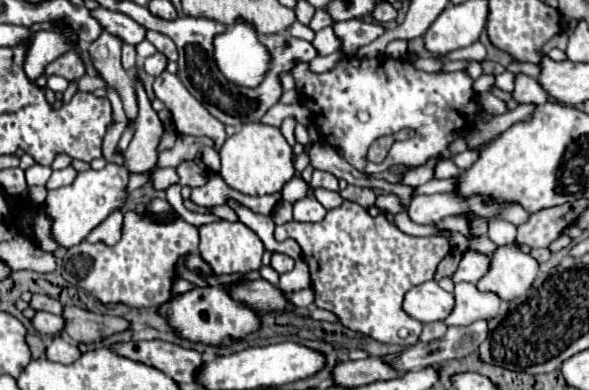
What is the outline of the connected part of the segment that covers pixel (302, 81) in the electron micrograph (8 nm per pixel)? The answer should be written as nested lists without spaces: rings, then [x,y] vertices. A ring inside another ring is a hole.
[[[352,55],[342,57],[338,65],[326,73],[314,73],[308,63],[296,61],[290,75],[296,81],[300,103],[310,109],[320,139],[332,149],[338,149],[354,169],[362,169],[366,175],[382,173],[396,165],[416,169],[430,159],[452,159],[450,143],[466,137],[480,115],[474,79],[466,71],[426,73],[416,69],[408,59],[392,59],[388,55],[358,59]],[[430,103],[436,105],[434,115],[426,113],[426,105]],[[404,127],[416,129],[416,135],[406,141],[396,141],[380,165],[366,159],[372,141],[394,135]]]

